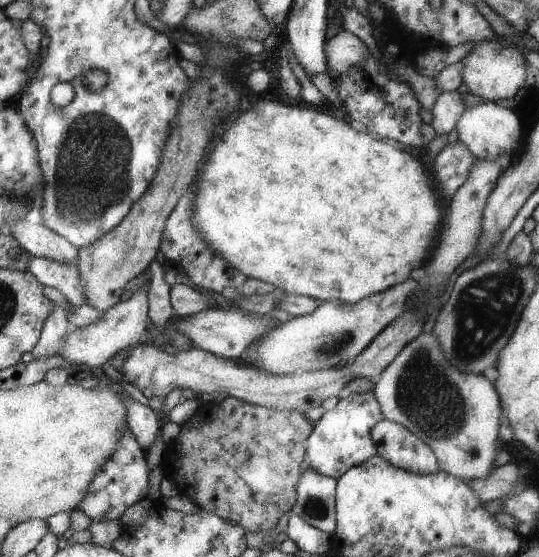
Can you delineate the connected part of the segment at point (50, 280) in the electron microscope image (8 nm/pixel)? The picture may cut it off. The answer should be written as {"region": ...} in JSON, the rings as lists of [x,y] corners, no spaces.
{"region":[[[30,256],[28,272],[34,275],[43,286],[56,288],[73,305],[88,305],[84,286],[80,280],[76,263],[56,262],[50,258]]]}

